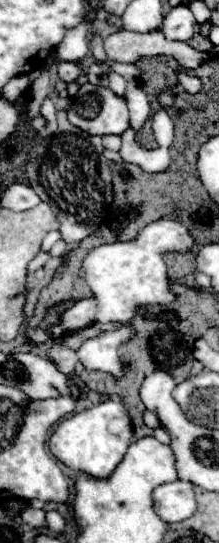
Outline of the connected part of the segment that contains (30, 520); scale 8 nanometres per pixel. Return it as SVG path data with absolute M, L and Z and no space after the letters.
M25 507L25 509L21 511L21 519L23 519L27 525L31 525L31 527L41 527L41 525L45 525L45 511L33 509L33 507Z

